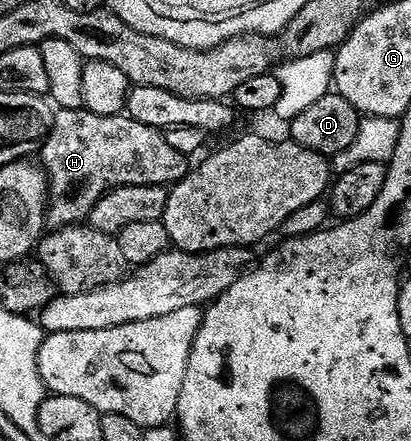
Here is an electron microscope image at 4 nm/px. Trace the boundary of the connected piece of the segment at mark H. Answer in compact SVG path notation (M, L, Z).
M83 109L55 112L52 132L42 144L44 160L42 166L50 180L50 206L46 211L49 228L74 227L83 224L91 216L93 205L118 187L158 187L175 185L185 179L190 170L189 156L183 155L170 145L167 134L161 128L142 125L129 119L127 114L102 117Z

